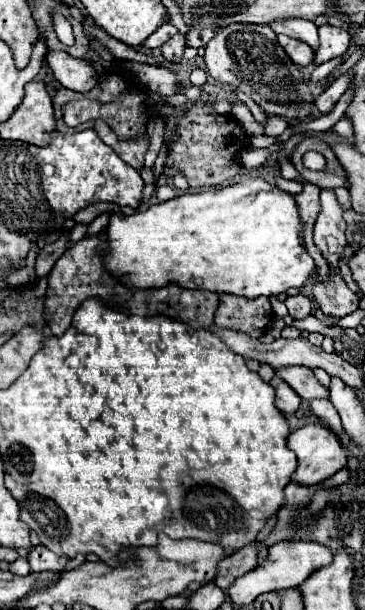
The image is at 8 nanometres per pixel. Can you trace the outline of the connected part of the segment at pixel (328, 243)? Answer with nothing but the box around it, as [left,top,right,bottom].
[313,189,345,269]

